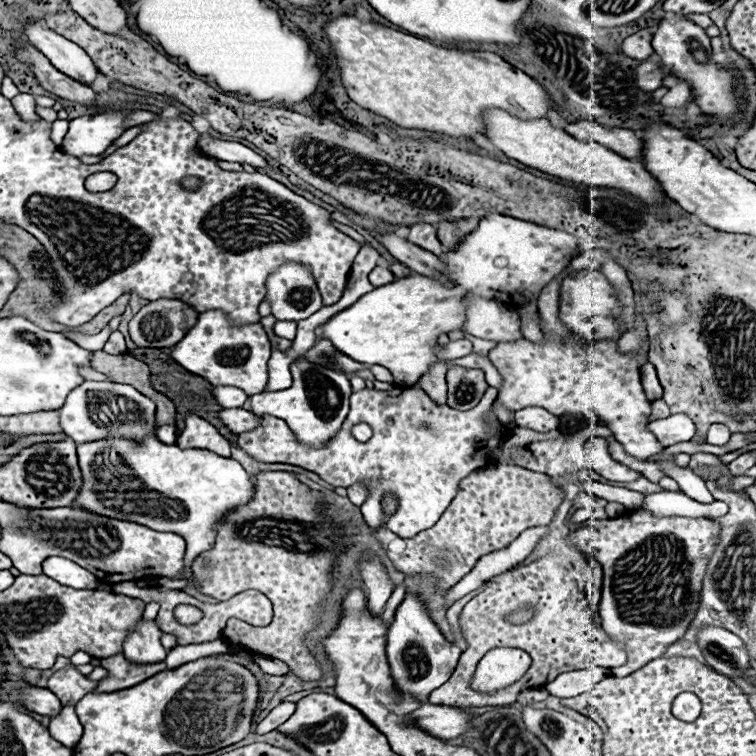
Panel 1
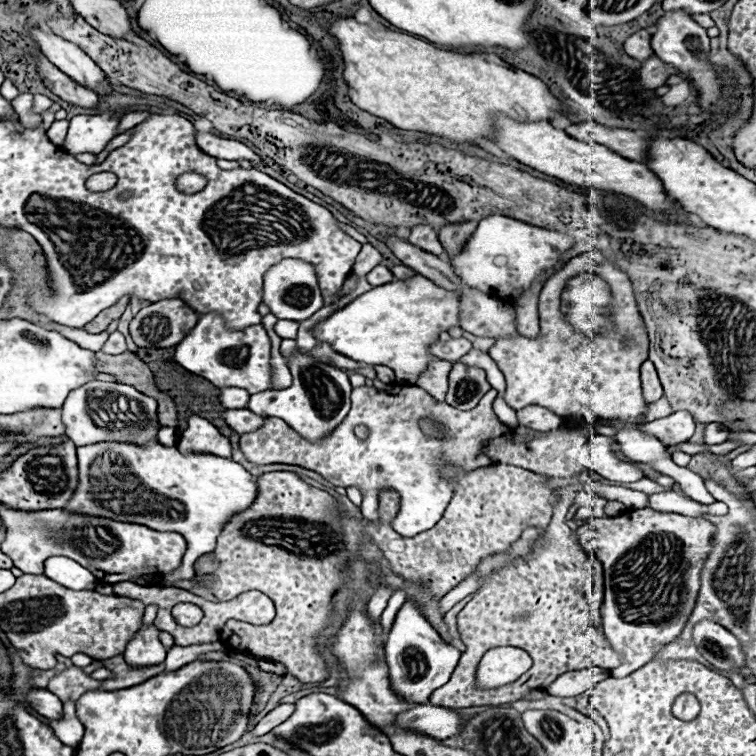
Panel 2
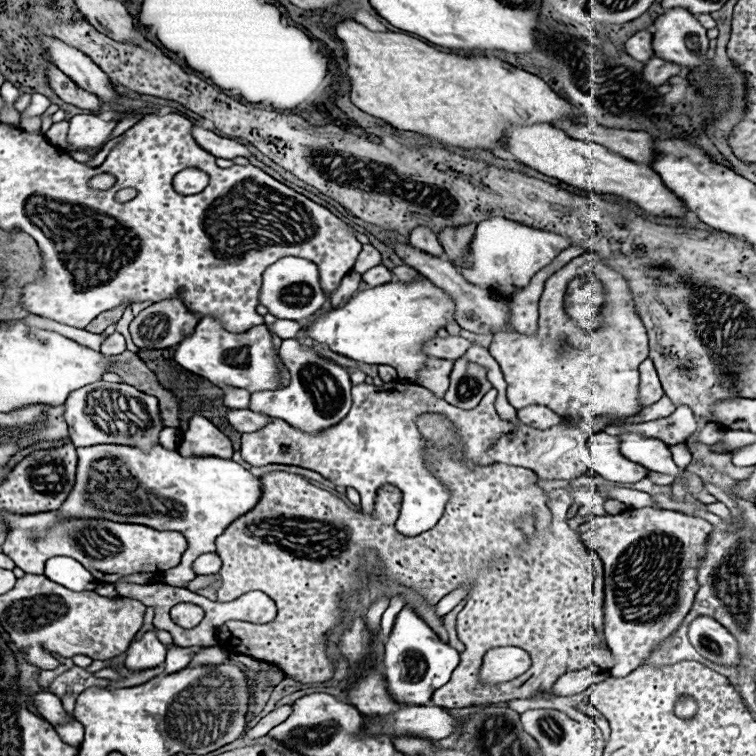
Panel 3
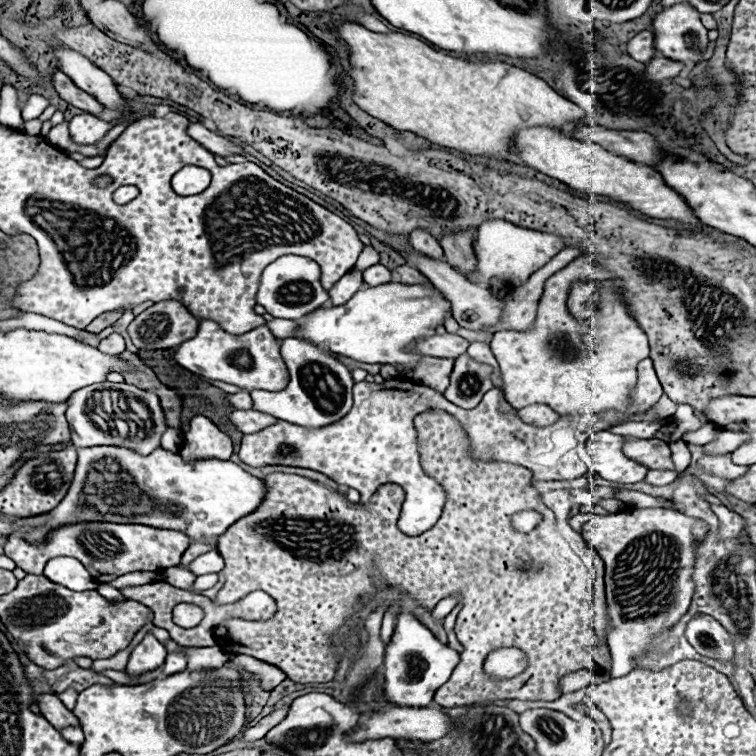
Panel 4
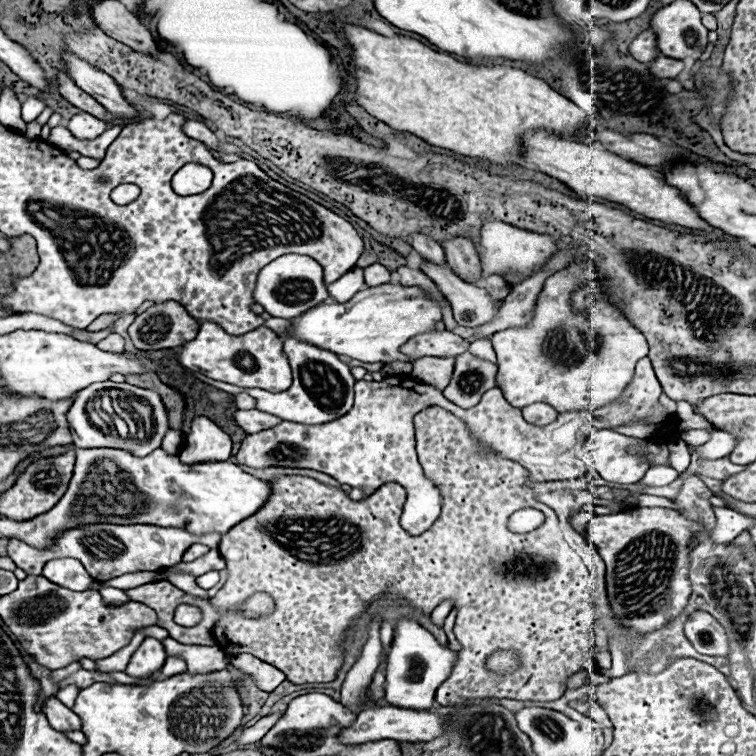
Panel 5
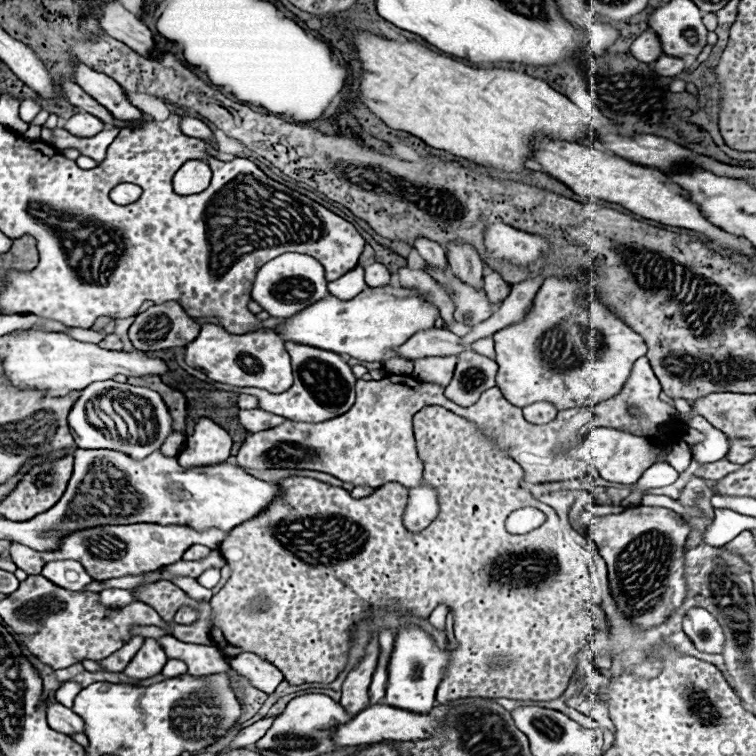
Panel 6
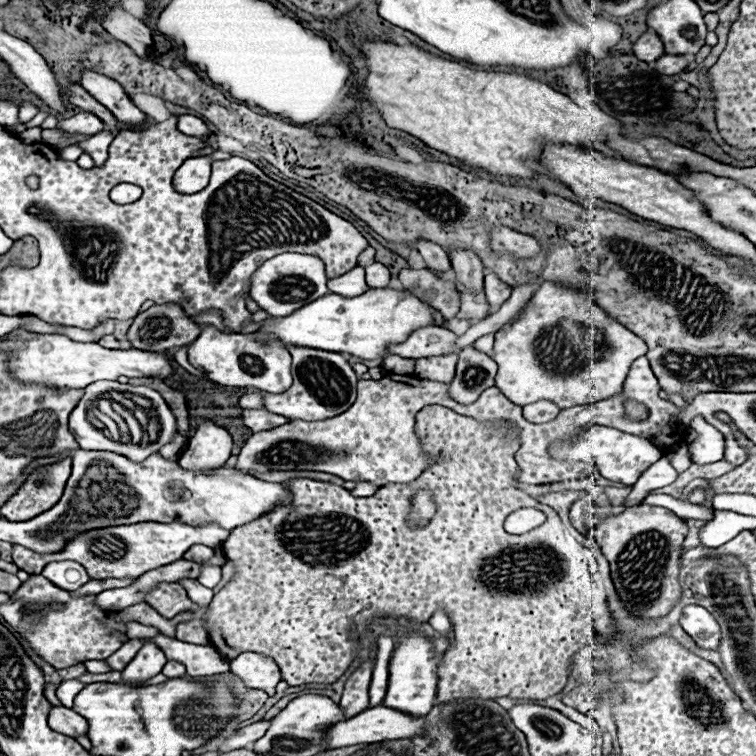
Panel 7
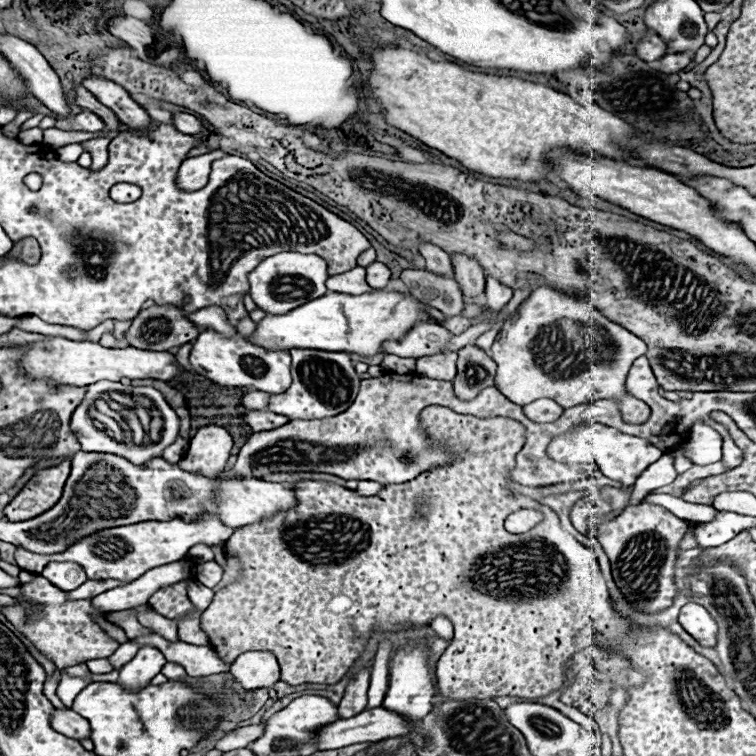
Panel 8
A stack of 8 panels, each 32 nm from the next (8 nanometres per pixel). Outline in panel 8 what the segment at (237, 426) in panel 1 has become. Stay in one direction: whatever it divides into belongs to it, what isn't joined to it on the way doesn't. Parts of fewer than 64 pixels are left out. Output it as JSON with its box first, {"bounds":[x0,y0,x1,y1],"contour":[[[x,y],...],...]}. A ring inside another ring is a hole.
{"bounds":[244,410,290,432],"contour":[[[250,410],[244,414],[244,420],[246,424],[254,430],[254,432],[264,432],[264,430],[274,430],[274,428],[280,428],[284,424],[290,422],[290,418],[286,416],[278,416],[270,410]]]}

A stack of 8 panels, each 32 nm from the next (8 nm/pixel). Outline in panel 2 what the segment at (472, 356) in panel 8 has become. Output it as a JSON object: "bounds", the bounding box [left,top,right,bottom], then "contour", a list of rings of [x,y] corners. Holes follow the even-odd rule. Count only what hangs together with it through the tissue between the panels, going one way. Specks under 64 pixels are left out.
{"bounds":[446,362,492,410],"contour":[[[456,362],[452,366],[448,380],[450,380],[450,388],[446,392],[446,402],[462,410],[474,408],[480,402],[480,398],[492,388],[482,368],[466,366],[462,362]]]}

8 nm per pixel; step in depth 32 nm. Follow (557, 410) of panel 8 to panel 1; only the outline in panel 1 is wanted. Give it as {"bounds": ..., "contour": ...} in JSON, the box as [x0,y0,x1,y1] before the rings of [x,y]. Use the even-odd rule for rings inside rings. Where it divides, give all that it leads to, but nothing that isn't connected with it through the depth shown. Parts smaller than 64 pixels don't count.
{"bounds":[514,406,560,432],"contour":[[[530,406],[530,408],[522,408],[514,414],[516,424],[522,428],[530,428],[536,432],[550,432],[556,430],[560,426],[560,418],[550,414],[548,410],[540,408],[540,406]]]}

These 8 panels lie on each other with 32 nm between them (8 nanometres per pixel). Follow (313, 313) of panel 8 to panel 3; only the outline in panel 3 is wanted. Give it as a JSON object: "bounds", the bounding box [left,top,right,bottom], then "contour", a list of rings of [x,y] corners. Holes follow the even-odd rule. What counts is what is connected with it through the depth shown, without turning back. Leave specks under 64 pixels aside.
{"bounds":[304,280,454,380],"contour":[[[416,280],[410,284],[404,282],[388,282],[376,288],[368,288],[352,296],[344,306],[332,308],[324,314],[318,314],[314,320],[308,318],[308,326],[304,328],[304,334],[312,338],[320,346],[328,346],[332,352],[338,352],[342,356],[348,356],[356,362],[364,364],[388,364],[394,366],[398,372],[398,380],[416,380],[416,372],[424,366],[426,354],[422,352],[422,344],[430,340],[430,336],[436,336],[438,328],[444,328],[450,320],[454,320],[454,302],[446,292],[436,288],[430,280]]]}

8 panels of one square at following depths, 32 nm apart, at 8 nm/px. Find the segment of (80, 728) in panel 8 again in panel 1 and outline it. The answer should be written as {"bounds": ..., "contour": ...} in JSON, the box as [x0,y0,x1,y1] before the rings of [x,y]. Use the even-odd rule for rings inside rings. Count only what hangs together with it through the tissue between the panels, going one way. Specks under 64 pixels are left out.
{"bounds":[18,686,62,718],"contour":[[[22,686],[18,702],[24,708],[28,708],[36,714],[48,716],[48,718],[56,718],[62,710],[60,700],[48,688],[38,688],[38,686]]]}

